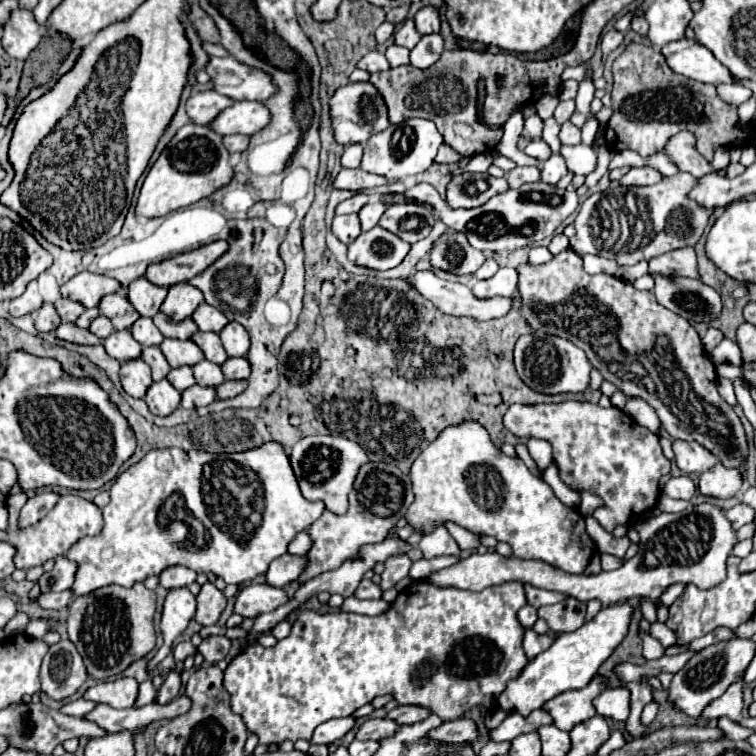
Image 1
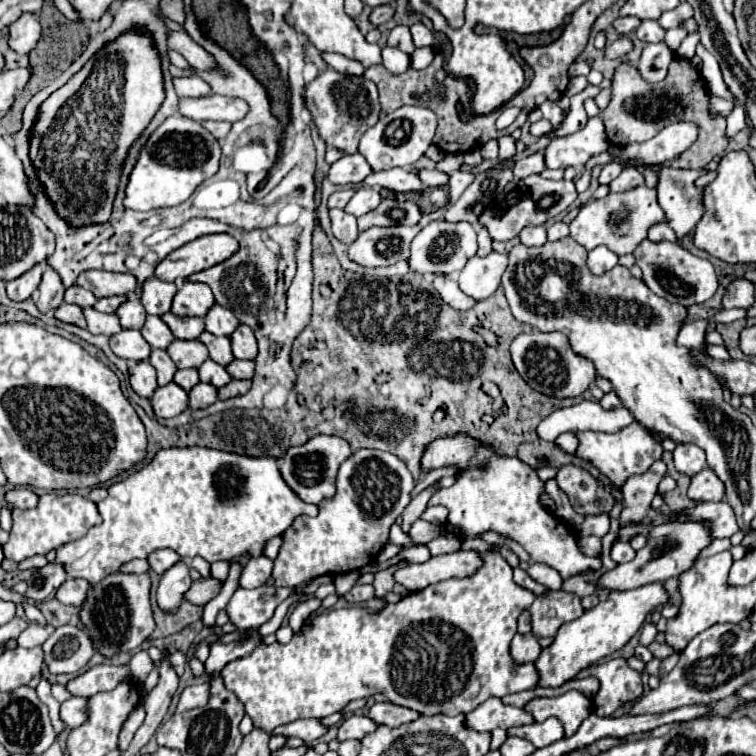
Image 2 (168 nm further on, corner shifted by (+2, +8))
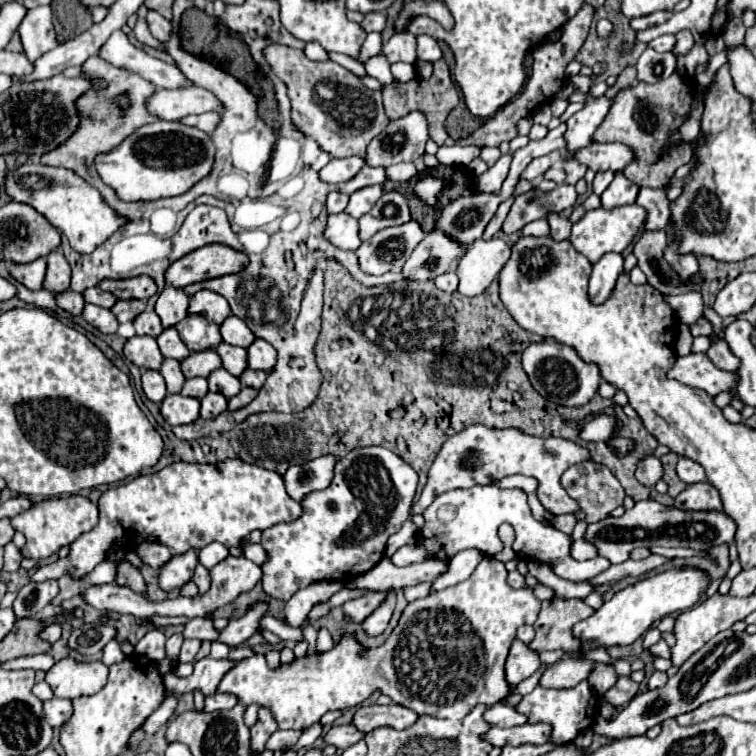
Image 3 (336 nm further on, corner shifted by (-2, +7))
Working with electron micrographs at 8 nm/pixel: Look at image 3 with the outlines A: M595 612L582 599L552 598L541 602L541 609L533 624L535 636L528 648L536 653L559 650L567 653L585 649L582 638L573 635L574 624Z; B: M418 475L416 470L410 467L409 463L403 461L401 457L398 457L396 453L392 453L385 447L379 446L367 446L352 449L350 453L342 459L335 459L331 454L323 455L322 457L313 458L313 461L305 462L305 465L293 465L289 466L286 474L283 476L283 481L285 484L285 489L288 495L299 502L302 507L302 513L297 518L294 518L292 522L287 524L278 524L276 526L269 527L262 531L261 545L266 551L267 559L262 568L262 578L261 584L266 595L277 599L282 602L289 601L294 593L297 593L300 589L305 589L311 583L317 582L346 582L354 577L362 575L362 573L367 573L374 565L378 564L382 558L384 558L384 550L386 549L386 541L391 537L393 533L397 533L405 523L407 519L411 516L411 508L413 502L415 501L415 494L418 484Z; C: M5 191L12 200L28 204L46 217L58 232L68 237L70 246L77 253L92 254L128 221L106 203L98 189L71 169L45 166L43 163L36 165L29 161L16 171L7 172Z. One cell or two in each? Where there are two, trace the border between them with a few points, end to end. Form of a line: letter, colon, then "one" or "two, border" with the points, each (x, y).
A: one
B: two, border (336, 460), (329, 483), (322, 489), (310, 491), (299, 502)
C: one

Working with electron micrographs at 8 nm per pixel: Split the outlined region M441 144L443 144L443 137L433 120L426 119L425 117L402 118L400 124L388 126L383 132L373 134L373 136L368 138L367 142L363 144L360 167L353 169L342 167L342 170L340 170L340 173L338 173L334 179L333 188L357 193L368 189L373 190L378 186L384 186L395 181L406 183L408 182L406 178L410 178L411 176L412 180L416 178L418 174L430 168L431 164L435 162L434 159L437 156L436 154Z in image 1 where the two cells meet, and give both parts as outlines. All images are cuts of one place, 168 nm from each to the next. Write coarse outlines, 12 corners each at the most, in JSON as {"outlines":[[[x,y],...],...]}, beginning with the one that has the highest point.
{"outlines":[[[405,117],[363,144],[359,168],[408,182],[430,168],[443,137]],[[344,168],[333,188],[352,193],[390,184],[384,176],[362,168]]]}

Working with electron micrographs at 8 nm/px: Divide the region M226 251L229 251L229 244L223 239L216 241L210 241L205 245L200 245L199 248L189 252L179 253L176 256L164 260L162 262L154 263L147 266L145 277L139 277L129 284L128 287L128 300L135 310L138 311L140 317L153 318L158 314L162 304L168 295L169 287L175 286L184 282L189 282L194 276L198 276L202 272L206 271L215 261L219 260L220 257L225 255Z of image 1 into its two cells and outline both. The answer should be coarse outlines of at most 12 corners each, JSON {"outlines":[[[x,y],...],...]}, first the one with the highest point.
{"outlines":[[[223,239],[147,266],[166,288],[189,282],[229,251]],[[146,277],[129,284],[128,300],[140,317],[153,318],[168,295]]]}

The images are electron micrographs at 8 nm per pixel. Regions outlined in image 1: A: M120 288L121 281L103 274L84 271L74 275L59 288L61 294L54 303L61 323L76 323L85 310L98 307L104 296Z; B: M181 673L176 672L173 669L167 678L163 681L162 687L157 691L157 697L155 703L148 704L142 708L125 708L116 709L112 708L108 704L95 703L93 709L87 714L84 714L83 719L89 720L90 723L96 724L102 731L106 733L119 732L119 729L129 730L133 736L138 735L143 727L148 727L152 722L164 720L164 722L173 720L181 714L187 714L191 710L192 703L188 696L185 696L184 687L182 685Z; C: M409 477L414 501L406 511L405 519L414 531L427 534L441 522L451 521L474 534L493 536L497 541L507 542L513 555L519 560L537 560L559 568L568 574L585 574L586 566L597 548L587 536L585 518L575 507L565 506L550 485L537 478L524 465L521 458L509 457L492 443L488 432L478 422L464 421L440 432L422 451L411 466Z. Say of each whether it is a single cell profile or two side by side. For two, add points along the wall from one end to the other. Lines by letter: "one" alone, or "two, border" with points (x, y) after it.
A: two, border (60, 296), (77, 300), (86, 309)
B: two, border (183, 691), (165, 704), (155, 703)
C: one

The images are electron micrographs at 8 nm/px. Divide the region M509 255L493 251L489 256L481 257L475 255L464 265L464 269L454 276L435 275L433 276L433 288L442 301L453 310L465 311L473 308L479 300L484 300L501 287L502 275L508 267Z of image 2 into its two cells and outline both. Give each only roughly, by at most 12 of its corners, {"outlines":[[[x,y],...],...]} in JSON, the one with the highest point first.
{"outlines":[[[475,255],[457,274],[462,292],[484,300],[501,287],[509,255]],[[433,276],[433,288],[453,310],[473,308],[479,300],[462,292],[457,276]]]}

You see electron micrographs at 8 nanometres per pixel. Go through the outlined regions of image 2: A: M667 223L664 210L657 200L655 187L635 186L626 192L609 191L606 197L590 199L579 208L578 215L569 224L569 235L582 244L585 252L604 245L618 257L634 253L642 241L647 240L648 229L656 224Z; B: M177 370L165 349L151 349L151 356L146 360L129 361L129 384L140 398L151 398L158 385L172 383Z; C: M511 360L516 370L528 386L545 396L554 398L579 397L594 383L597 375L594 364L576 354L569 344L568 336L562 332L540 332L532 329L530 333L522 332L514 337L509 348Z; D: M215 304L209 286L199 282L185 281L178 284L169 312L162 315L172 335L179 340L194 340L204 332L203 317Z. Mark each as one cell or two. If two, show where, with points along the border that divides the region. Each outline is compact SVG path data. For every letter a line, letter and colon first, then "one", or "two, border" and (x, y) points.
A: one
B: two, border (147, 358), (155, 369), (156, 381), (159, 384)
C: one
D: two, border (170, 311), (176, 315), (199, 316), (202, 318)

